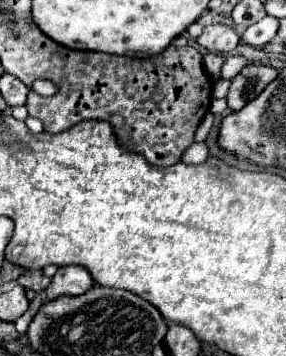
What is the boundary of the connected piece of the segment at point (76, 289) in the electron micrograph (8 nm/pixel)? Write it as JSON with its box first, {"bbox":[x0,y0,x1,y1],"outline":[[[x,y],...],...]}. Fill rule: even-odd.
{"bbox":[46,265,94,299],"outline":[[[66,265],[66,267],[58,267],[46,293],[48,299],[56,299],[60,295],[82,295],[92,287],[94,287],[94,279],[84,267]]]}

